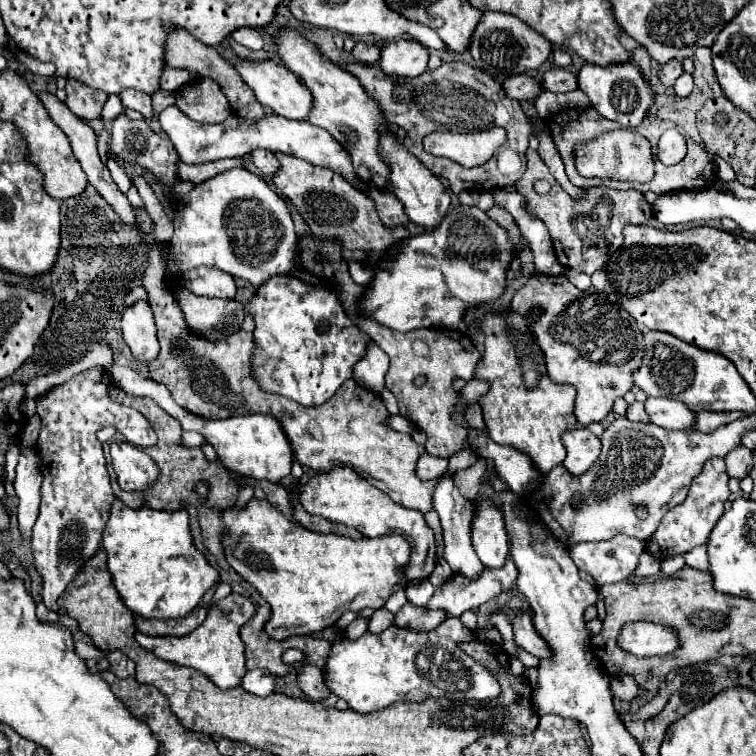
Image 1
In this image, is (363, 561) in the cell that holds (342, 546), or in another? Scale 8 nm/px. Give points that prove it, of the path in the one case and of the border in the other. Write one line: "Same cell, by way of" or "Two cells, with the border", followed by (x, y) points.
Same cell, by way of (352, 551)

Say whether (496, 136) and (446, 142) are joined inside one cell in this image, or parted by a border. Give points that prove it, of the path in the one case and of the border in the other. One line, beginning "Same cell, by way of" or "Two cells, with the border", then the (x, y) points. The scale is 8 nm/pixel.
Same cell, by way of (468, 146)

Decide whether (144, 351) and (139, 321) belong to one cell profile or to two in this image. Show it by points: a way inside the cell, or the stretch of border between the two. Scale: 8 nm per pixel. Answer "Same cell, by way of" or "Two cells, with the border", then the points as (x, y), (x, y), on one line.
Same cell, by way of (138, 337)

